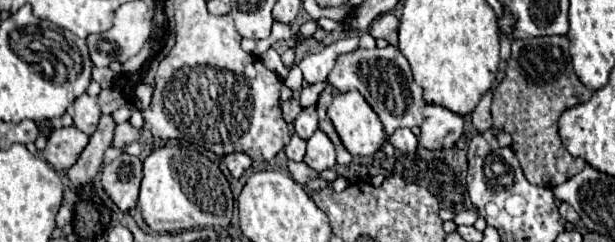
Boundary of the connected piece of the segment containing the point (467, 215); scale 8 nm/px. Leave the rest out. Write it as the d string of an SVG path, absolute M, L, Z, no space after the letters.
M471 206L469 209L463 211L460 215L456 215L453 221L457 225L471 226L475 223L477 218L478 218L477 211L473 206Z

